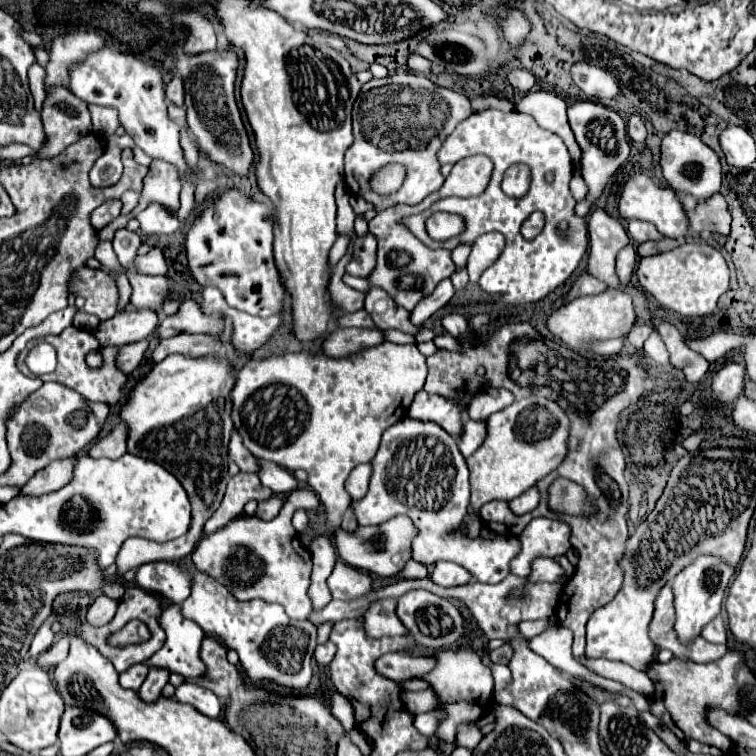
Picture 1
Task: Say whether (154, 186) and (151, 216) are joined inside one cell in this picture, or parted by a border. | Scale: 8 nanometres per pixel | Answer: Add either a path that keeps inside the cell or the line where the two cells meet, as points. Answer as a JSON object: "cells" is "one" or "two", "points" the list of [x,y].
{"cells":"two","points":[[139,209],[147,207],[151,202],[158,202],[159,204],[164,205],[164,207],[170,208],[172,211],[178,211]]}

